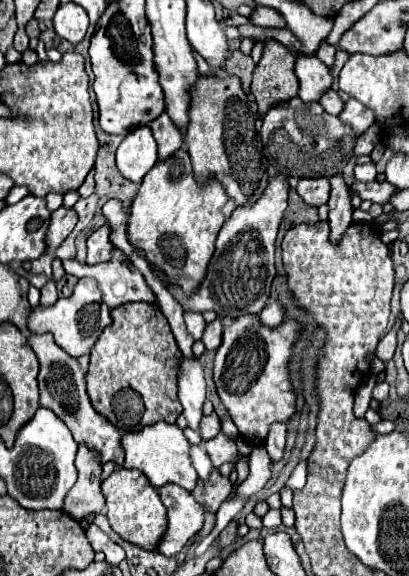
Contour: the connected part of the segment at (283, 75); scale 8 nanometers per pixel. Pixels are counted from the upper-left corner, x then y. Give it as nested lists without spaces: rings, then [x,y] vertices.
[[[269,39],[265,41],[263,57],[253,71],[251,93],[259,105],[259,113],[267,113],[271,105],[295,97],[299,81],[295,75],[295,51],[283,43]]]

